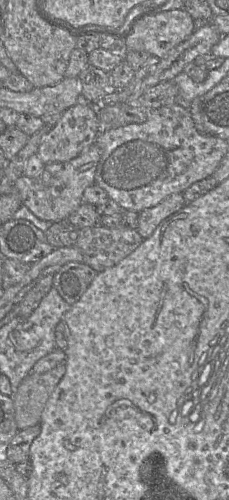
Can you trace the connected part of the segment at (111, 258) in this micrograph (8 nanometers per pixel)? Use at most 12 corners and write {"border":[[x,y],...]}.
{"border":[[98,224],[80,229],[75,245],[99,273],[143,241],[136,229]]}

